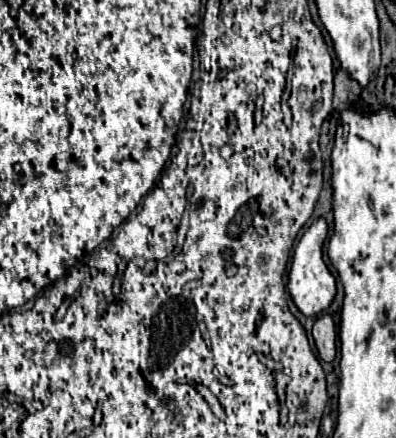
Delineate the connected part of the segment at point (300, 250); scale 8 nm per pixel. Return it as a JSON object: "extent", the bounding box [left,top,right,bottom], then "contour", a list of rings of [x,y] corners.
{"extent":[287,219,335,317],"contour":[[[325,219],[313,221],[313,225],[299,239],[299,243],[295,247],[293,261],[291,261],[287,289],[289,289],[291,299],[297,305],[297,309],[303,315],[307,315],[307,317],[323,313],[331,305],[331,301],[335,297],[335,277],[329,273],[329,269],[327,269],[327,265],[323,261],[323,241],[325,241],[325,237],[327,237],[327,223],[325,223]]]}

